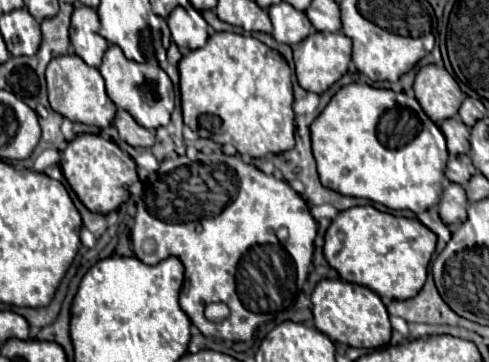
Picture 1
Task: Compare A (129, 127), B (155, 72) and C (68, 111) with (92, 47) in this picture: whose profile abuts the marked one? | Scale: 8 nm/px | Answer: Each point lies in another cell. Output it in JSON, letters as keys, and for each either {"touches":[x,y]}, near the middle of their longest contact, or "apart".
{"A":"apart","B":{"touches":[103,55]},"C":{"touches":[82,60]}}

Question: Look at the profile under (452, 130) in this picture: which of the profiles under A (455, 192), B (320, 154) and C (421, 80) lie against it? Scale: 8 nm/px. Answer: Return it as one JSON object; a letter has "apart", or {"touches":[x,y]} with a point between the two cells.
{"A":"apart","B":{"touches":[445,138]},"C":{"touches":[447,119]}}

